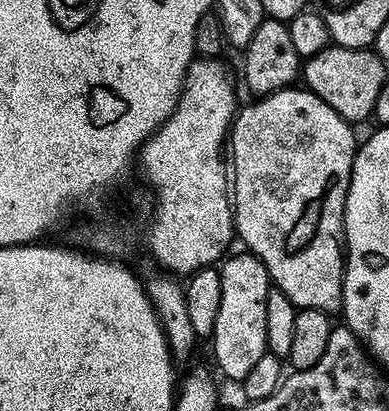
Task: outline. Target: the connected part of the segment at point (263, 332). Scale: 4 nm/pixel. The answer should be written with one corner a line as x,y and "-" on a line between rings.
241,250
238,256
230,255
219,264
221,273
221,297
219,318
215,318
213,335
213,356
221,372
229,380
249,376
261,359
266,359
267,349
267,298
271,291
269,271
263,262
248,250

